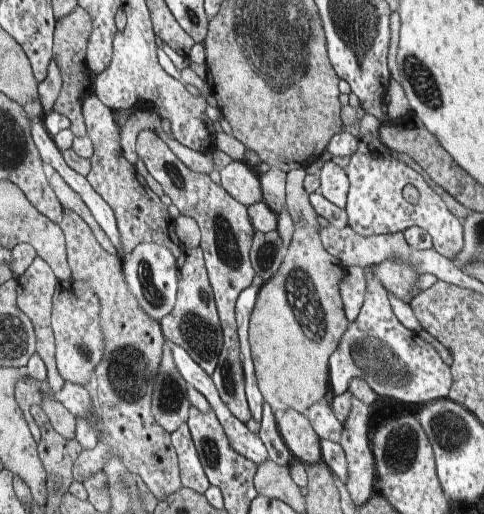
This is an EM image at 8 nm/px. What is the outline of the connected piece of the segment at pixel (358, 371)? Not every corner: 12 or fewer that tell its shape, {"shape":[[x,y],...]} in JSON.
{"shape":[[367,266],[364,305],[331,356],[331,396],[447,399],[452,366],[395,317]]}

